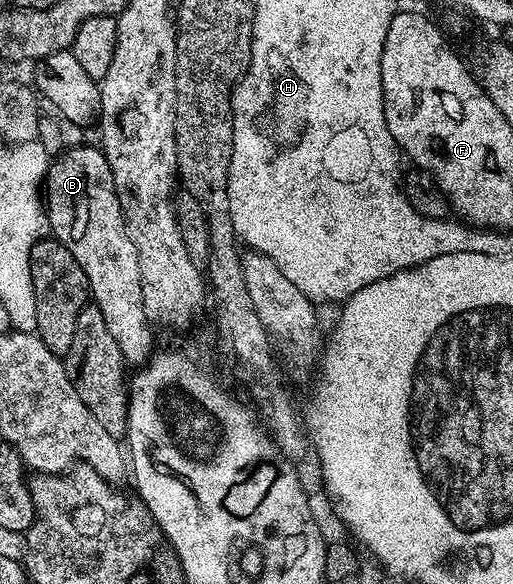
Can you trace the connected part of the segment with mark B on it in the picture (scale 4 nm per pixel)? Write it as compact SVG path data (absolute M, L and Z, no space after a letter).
M79 145L76 149L67 147L50 162L45 182L45 208L54 240L62 243L69 255L73 255L77 263L81 263L81 271L85 271L87 276L90 300L101 311L113 339L117 339L117 347L121 347L124 362L131 367L146 365L153 352L153 325L145 311L141 295L141 263L137 263L137 247L133 247L133 239L129 239L129 231L113 183L113 171L102 148L95 146L94 149L91 145Z

